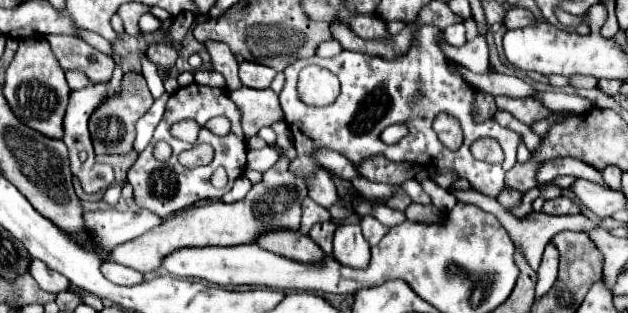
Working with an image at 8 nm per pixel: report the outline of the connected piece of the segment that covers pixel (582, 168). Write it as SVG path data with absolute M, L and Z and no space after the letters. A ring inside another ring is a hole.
M559 158L559 160L551 160L547 164L543 164L543 168L539 168L539 178L537 182L549 182L557 176L575 176L575 178L585 178L591 180L595 184L601 184L603 188L609 188L603 182L603 176L599 170L595 170L593 166L577 160L577 158Z

